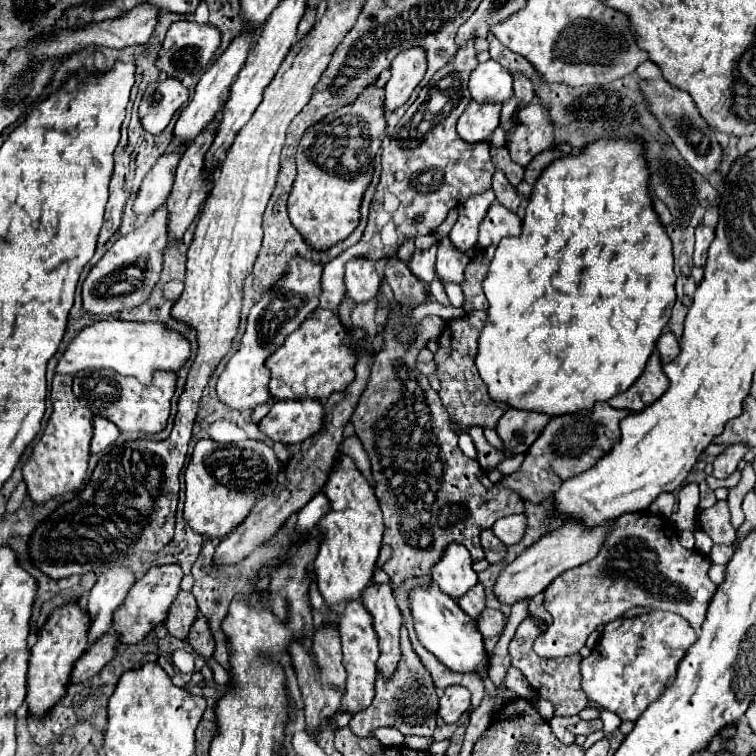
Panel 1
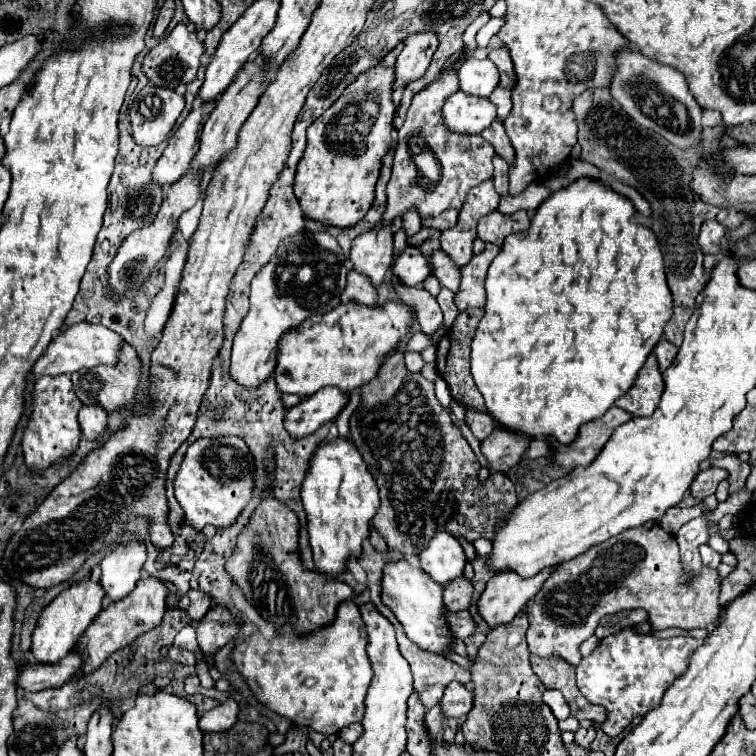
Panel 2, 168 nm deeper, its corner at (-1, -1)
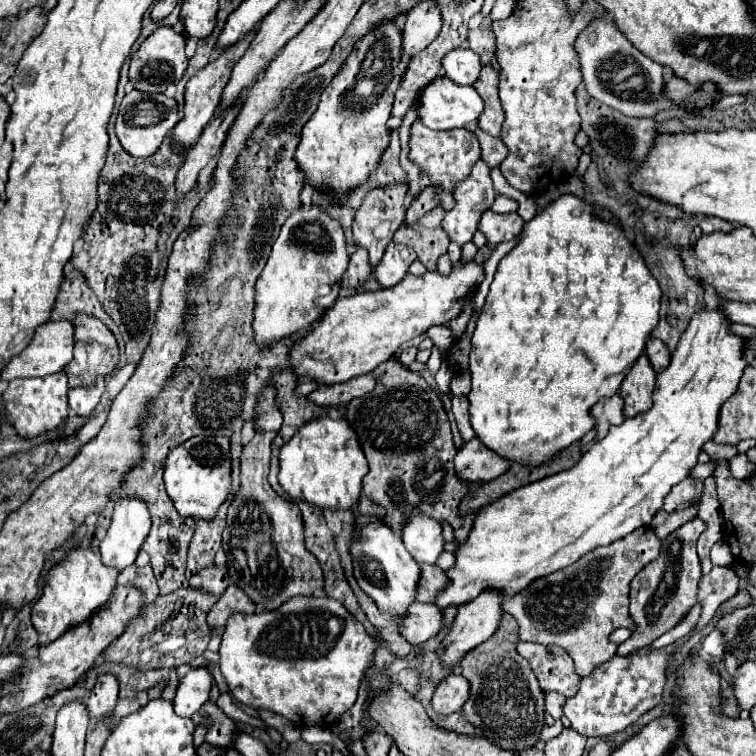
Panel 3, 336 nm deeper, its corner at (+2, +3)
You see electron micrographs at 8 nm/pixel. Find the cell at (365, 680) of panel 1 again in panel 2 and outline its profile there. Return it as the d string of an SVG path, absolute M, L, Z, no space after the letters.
M348 599L338 605L336 619L330 627L302 639L294 637L288 625L272 641L254 633L246 643L240 641L236 645L232 659L258 701L292 719L296 725L332 735L364 717L364 695L372 681L372 663L366 653L366 643L366 627L358 605Z

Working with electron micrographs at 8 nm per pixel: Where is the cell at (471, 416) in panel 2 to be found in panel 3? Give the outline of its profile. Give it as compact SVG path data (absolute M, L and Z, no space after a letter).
M453 397L453 415L455 415L455 421L457 421L457 429L461 433L461 439L463 441L469 441L475 437L471 425L469 425L469 413L467 413L467 407L469 407L469 401L467 397Z

